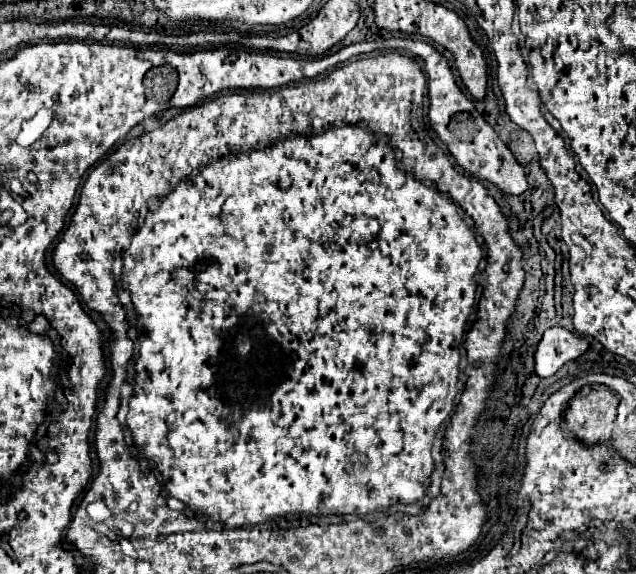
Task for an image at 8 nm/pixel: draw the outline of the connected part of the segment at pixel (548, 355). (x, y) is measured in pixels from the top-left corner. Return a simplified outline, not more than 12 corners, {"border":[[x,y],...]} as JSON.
{"border":[[564,327],[544,331],[534,371],[550,377],[580,357],[588,341]]}

